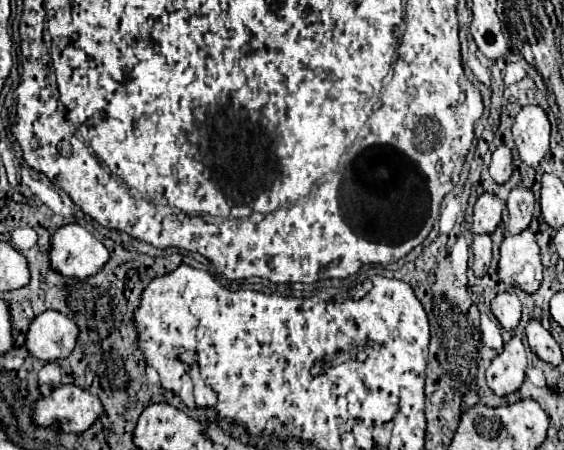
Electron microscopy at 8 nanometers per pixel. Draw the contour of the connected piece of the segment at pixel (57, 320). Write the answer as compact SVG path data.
M44 311L30 323L26 347L34 357L44 361L64 359L74 351L78 333L80 329L70 317L58 311Z

